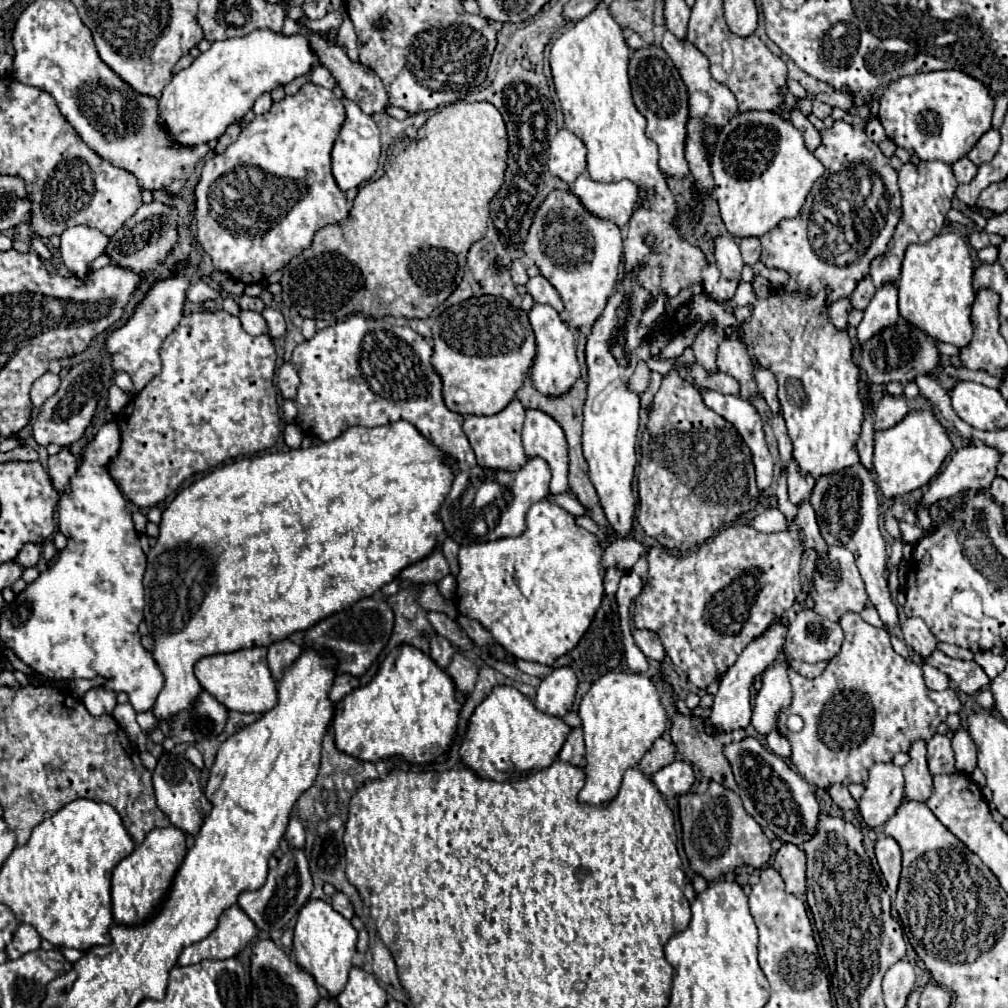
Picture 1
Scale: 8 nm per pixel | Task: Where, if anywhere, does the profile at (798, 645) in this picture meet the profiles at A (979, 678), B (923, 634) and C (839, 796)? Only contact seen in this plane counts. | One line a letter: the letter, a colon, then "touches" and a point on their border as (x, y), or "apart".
A: apart
B: apart
C: apart

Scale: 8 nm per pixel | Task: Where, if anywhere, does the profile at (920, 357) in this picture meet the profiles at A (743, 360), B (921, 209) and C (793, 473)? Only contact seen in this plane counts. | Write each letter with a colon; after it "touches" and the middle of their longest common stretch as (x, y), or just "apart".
A: apart
B: apart
C: apart

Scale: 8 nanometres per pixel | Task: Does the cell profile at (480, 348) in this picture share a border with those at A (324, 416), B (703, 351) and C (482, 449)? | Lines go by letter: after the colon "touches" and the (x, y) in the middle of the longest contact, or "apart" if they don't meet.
A: touches (441, 384)
B: apart
C: touches (493, 413)

